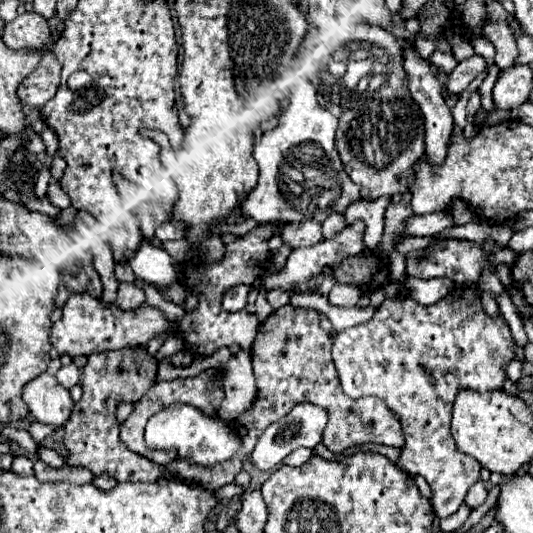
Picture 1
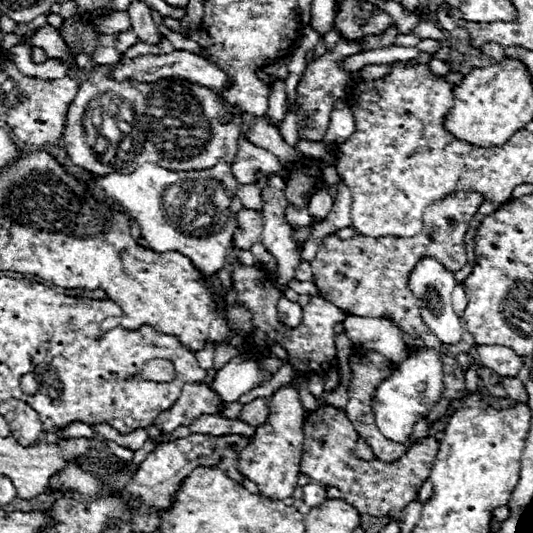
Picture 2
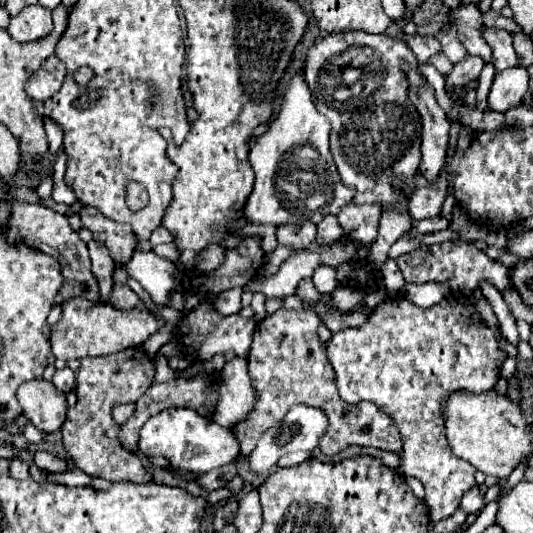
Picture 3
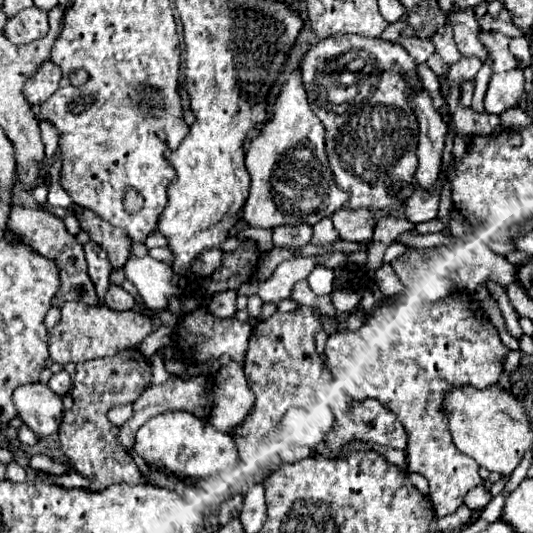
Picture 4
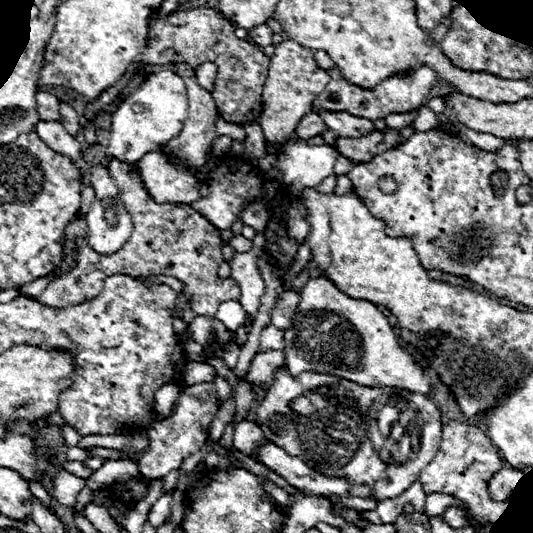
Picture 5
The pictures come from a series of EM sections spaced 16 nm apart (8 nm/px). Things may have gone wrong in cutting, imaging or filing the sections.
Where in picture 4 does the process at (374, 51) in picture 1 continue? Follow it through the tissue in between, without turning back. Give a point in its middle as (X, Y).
(377, 132)

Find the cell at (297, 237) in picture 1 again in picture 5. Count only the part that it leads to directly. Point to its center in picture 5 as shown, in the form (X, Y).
(287, 303)

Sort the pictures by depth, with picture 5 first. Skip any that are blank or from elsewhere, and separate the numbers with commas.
5, 4, 3, 2, 1

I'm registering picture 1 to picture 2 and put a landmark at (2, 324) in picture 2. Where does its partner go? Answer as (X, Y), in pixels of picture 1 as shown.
(127, 36)

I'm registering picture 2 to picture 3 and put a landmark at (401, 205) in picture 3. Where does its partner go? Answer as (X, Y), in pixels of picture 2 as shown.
(248, 120)

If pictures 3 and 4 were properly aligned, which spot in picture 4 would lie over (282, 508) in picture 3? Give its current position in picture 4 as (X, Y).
(286, 505)

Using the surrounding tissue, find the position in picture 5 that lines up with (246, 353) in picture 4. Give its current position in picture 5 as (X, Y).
(200, 213)

